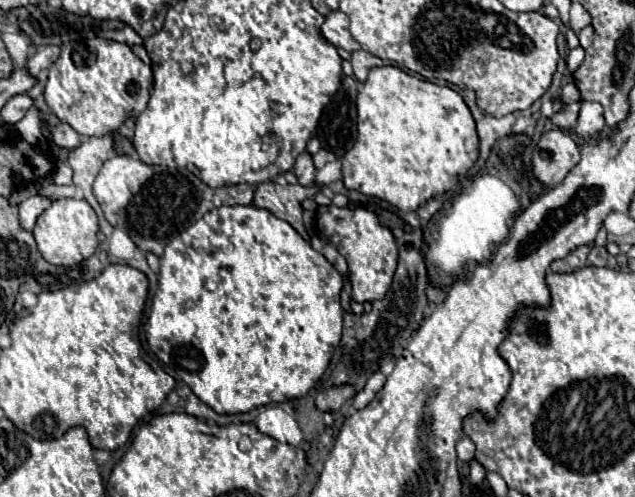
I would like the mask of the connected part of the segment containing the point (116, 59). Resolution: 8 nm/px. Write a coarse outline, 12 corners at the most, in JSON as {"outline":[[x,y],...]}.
{"outline":[[71,42],[45,102],[81,136],[145,110],[151,66],[127,44]]}

